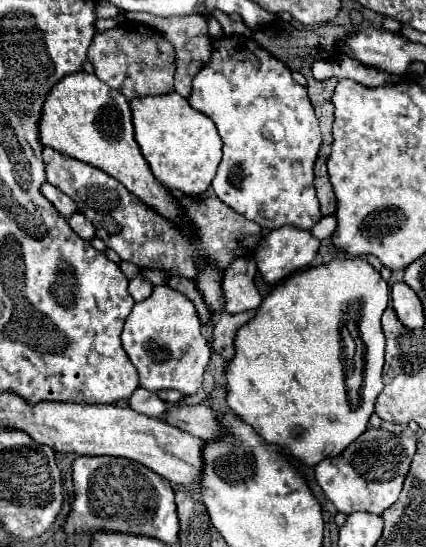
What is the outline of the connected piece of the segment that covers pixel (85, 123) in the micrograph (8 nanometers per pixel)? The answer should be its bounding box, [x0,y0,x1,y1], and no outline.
[40,70,198,244]

